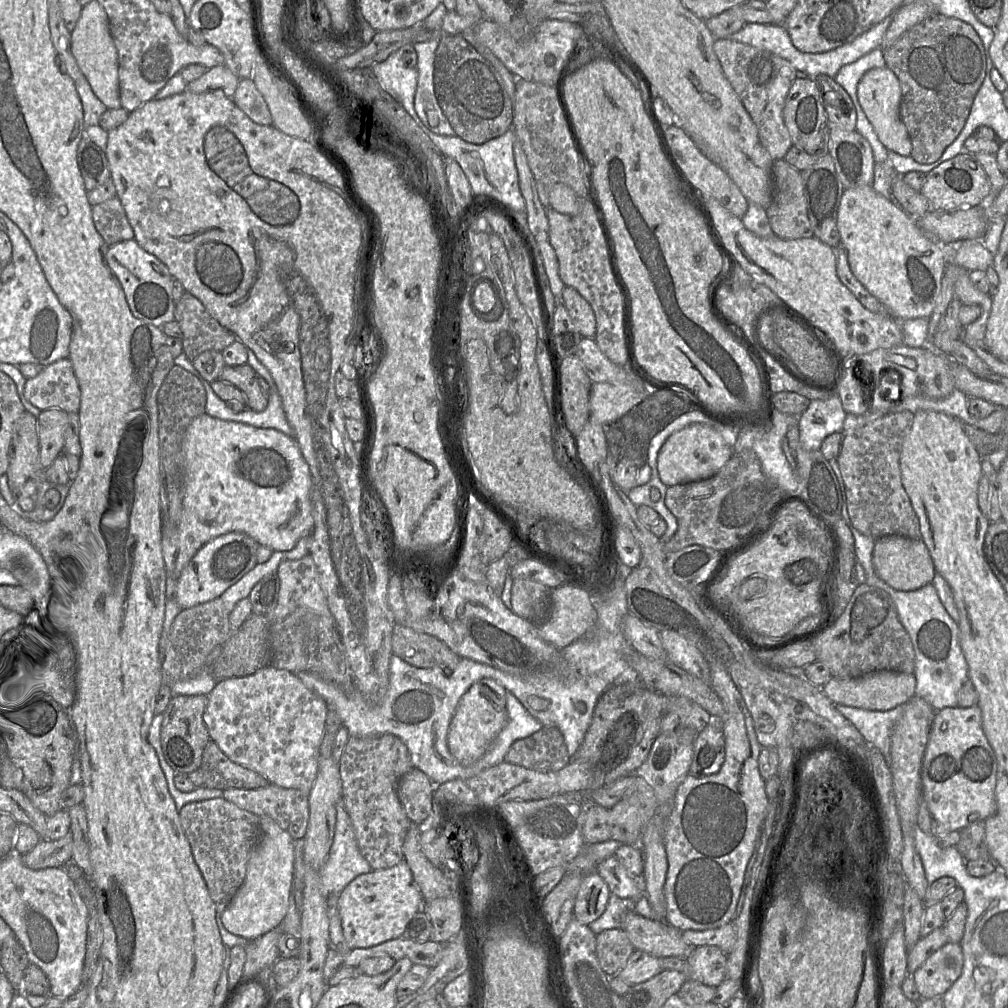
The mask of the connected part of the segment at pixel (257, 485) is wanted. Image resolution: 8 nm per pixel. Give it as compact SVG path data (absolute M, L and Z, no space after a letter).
M204 413L196 417L187 427L182 441L183 465L182 473L185 482L185 494L183 499L182 516L172 536L163 536L161 547L166 566L166 571L177 580L184 567L188 564L195 553L212 539L231 532L242 532L253 538L260 546L270 548L274 552L287 552L295 547L297 542L307 538L314 528L313 508L311 502L311 475L309 466L305 461L299 445L293 437L284 433L267 428L257 428L248 424L218 419Z

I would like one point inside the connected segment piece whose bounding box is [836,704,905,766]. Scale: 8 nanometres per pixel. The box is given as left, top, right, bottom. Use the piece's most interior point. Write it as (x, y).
(876, 727)

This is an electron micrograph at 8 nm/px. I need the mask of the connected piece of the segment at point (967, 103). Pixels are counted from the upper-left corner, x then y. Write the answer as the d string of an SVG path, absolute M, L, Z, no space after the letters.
M935 13L907 29L892 45L883 50L886 67L897 76L901 87L900 118L911 143L911 157L920 164L937 161L961 133L975 96L986 76L986 55L975 29L957 18Z

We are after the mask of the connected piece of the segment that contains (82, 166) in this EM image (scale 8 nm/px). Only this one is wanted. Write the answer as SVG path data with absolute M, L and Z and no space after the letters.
M85 134L77 147L77 163L87 191L93 190L110 177L105 152Z

